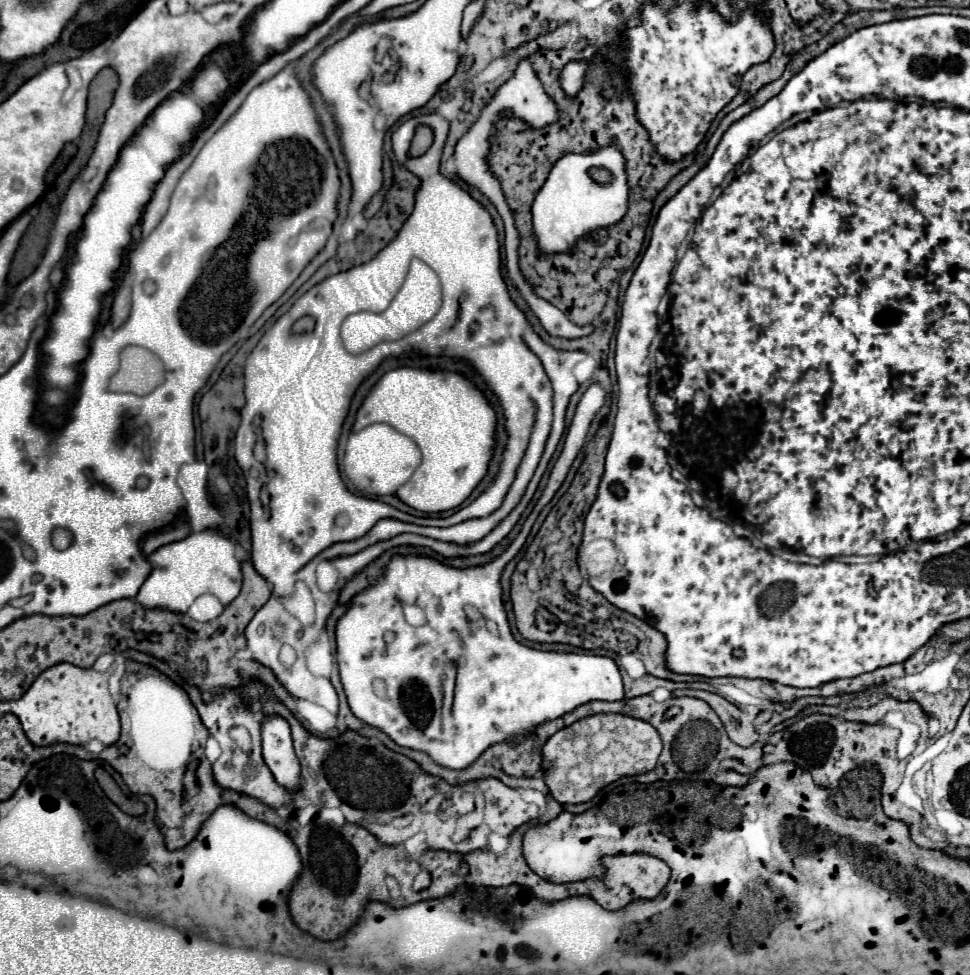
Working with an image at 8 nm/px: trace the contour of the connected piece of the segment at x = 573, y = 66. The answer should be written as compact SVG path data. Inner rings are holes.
M570 62L570 64L562 70L562 74L560 74L560 84L562 84L564 92L566 92L570 98L574 98L574 96L580 92L580 88L582 88L582 84L584 84L584 70L586 70L586 62Z

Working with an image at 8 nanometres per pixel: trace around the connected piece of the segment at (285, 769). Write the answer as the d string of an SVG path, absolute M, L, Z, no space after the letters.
M280 716L266 718L262 722L262 748L264 762L270 768L274 780L288 792L300 790L300 762L292 748L292 736L288 722Z

